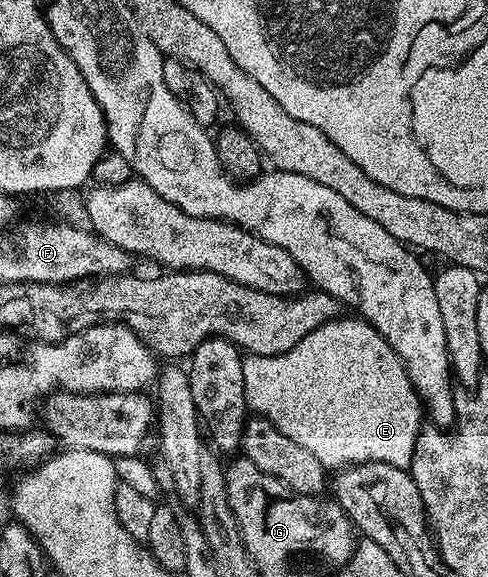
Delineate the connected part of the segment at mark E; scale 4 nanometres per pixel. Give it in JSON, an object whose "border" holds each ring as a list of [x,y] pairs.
{"border":[[[354,315],[339,316],[332,321],[325,321],[324,324],[316,327],[314,331],[308,335],[304,335],[302,339],[294,347],[286,353],[277,353],[271,357],[256,357],[246,355],[242,358],[244,387],[246,388],[246,404],[257,416],[263,417],[271,421],[277,429],[284,435],[288,435],[288,439],[292,439],[292,443],[300,443],[300,447],[312,451],[312,455],[316,455],[316,459],[320,459],[320,463],[325,465],[327,470],[337,471],[345,469],[348,465],[363,465],[364,463],[388,463],[395,465],[401,469],[406,469],[410,462],[416,456],[418,448],[418,435],[424,428],[424,409],[419,402],[417,393],[412,383],[406,375],[406,369],[401,358],[398,357],[396,351],[378,334],[367,321],[363,321]]]}

